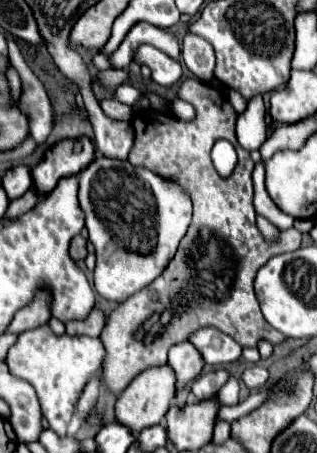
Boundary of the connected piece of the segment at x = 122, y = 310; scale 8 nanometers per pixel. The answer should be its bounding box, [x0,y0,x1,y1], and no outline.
[101,78,301,393]

